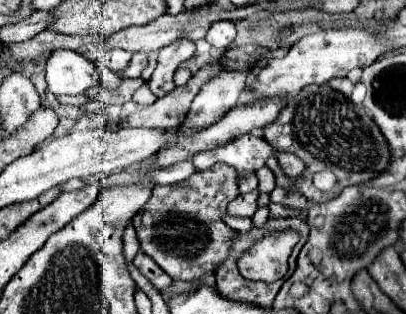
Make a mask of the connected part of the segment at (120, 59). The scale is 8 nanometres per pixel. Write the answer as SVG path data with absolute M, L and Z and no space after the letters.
M109 49L105 57L107 57L107 59L105 59L107 67L117 73L117 71L121 71L121 69L129 63L131 53L129 53L129 51L123 51L123 49Z

